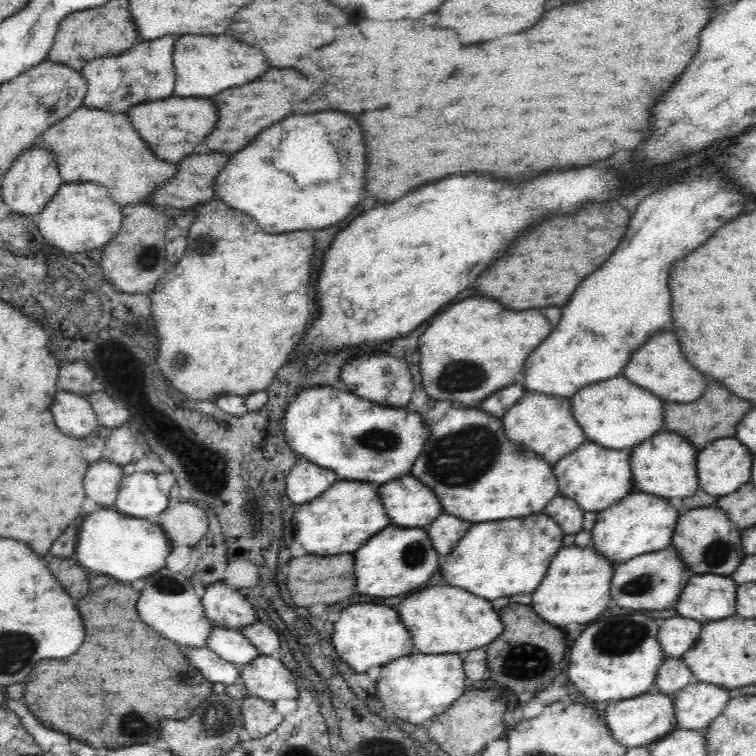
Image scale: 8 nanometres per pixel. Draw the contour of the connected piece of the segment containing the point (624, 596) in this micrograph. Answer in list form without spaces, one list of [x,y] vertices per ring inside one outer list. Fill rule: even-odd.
[[[671,544],[658,552],[641,554],[627,561],[614,564],[610,592],[619,606],[637,612],[666,610],[672,606],[675,607],[682,588],[686,586],[688,578],[692,576],[692,572],[686,568],[678,551]]]

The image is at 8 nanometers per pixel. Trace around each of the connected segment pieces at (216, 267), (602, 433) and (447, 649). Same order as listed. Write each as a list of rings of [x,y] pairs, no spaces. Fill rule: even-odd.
[[[212,198],[208,204],[196,209],[228,212],[230,220],[234,220],[234,224],[242,228],[242,234],[236,240],[216,240],[216,242],[212,240],[210,244],[206,244],[206,242],[202,242],[202,238],[194,238],[192,230],[188,231],[187,247],[182,258],[175,265],[167,267],[162,278],[156,284],[156,288],[150,292],[152,318],[154,318],[156,332],[160,338],[158,340],[158,368],[160,368],[162,376],[190,400],[215,401],[218,396],[226,396],[226,394],[248,396],[252,392],[266,390],[270,386],[276,373],[285,365],[284,362],[286,362],[288,354],[292,352],[292,348],[300,342],[302,334],[306,332],[306,326],[310,322],[310,310],[308,310],[308,304],[310,304],[310,258],[314,254],[314,238],[306,231],[292,231],[290,234],[264,234],[251,216],[242,213],[242,218],[236,218],[236,214],[241,212],[230,208],[218,198]]]
[[[622,374],[582,387],[569,399],[572,415],[582,427],[585,439],[608,450],[632,450],[664,430],[662,400]]]
[[[445,583],[408,596],[397,609],[400,621],[412,635],[416,652],[422,654],[464,654],[489,645],[503,630],[499,611],[490,601]]]

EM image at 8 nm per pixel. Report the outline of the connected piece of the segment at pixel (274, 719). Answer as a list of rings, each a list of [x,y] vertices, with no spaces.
[[[254,695],[244,697],[240,701],[242,707],[243,730],[252,738],[264,738],[282,722],[283,716],[276,712],[273,703],[264,701]]]

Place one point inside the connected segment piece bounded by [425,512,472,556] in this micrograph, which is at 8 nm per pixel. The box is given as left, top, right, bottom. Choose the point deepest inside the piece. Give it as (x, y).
(446, 531)

